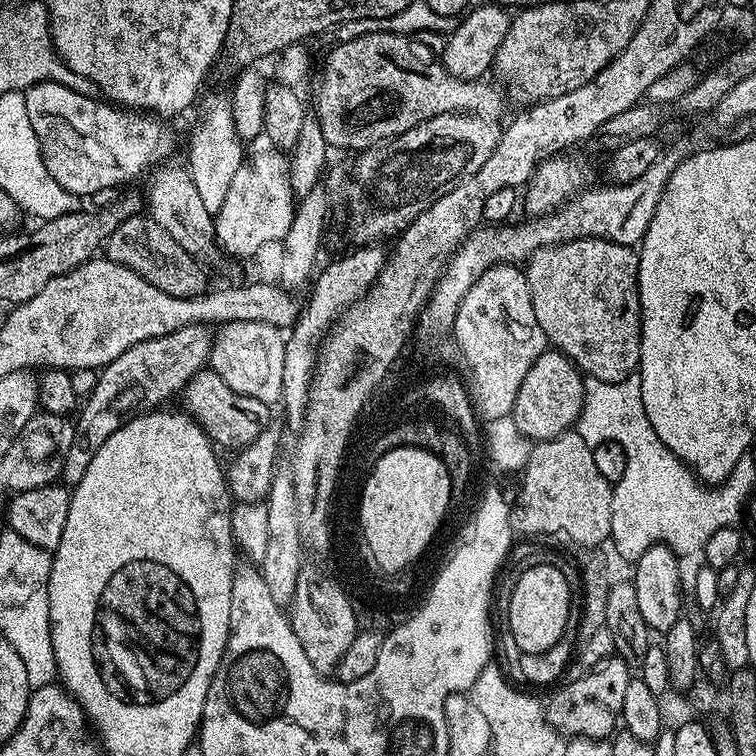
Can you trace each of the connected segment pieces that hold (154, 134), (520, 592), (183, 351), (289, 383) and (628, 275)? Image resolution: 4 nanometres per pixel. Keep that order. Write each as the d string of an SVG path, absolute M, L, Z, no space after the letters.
M45 80L44 83L29 88L24 93L24 101L26 114L30 114L30 126L34 126L34 134L40 140L40 153L46 162L46 170L50 170L50 178L54 178L58 186L70 190L70 194L81 198L92 196L95 192L104 192L107 188L116 190L129 182L139 181L139 176L151 164L166 159L172 148L172 140L168 137L167 130L160 125L163 123L159 119L149 118L144 114L125 115L119 107L103 99L78 94L52 80Z
M554 565L534 566L518 580L510 597L508 632L516 643L517 653L542 654L562 638L566 630L566 618L570 618L570 586L566 586L566 574Z
M207 324L182 326L165 336L150 338L130 346L130 350L118 354L118 358L114 358L114 362L106 365L97 375L100 377L97 378L96 385L93 386L92 393L88 396L88 405L84 409L82 409L83 407L79 409L79 412L81 411L80 417L75 417L76 433L74 434L74 442L70 442L70 454L66 454L62 473L63 483L75 486L84 477L94 454L98 454L98 450L102 450L102 442L106 442L106 438L110 438L110 434L114 434L114 430L121 428L125 420L137 415L137 413L151 412L167 405L164 403L171 396L179 397L188 385L190 378L201 372L209 363L213 341L213 333Z
M360 246L349 256L341 260L332 260L324 269L321 267L315 273L311 281L312 294L308 300L308 306L299 313L295 324L287 333L285 344L285 357L283 359L282 377L282 407L288 415L287 431L292 434L299 433L304 425L304 411L308 405L308 391L312 381L312 373L316 371L316 354L320 341L328 335L328 329L336 323L337 316L344 309L360 299L372 283L378 278L378 274L384 266L386 259L385 249L380 246Z
M571 240L558 244L554 248L540 248L526 261L526 275L530 286L530 302L534 302L534 318L538 318L538 326L542 326L544 339L555 346L564 355L572 359L585 377L602 382L618 382L633 375L640 363L640 291L638 290L639 255L629 245L615 244L609 240Z

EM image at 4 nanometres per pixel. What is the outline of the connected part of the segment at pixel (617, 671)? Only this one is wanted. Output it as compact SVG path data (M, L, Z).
M613 654L608 660L594 666L591 672L578 678L578 682L565 683L564 689L552 701L547 701L546 715L549 724L557 733L564 735L565 732L565 737L568 738L585 736L591 740L602 740L611 737L621 723L620 711L626 695L626 686L630 686L633 678L625 660Z

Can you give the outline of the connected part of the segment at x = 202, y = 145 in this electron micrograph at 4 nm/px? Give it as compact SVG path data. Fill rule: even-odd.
M227 95L203 97L204 109L200 112L200 121L192 128L192 137L188 140L188 160L186 167L192 176L194 187L202 197L206 210L217 212L230 190L234 174L238 174L246 159L245 141L240 139L238 130L234 130L232 102Z

